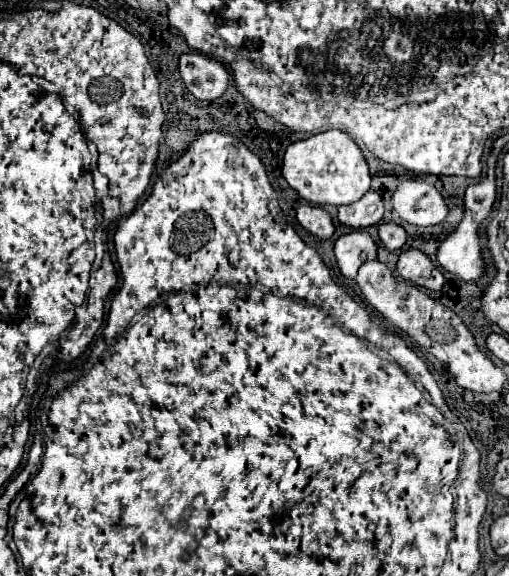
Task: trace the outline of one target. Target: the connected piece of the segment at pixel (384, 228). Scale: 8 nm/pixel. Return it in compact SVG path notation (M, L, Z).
M385 221L379 225L379 237L383 241L383 245L389 251L401 251L407 239L407 233L401 225L397 225L395 221Z

